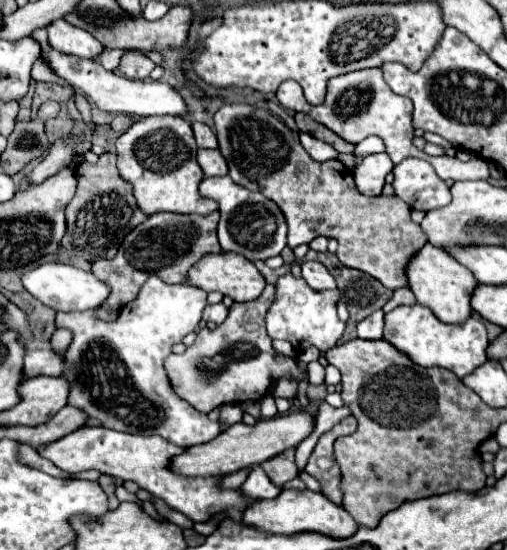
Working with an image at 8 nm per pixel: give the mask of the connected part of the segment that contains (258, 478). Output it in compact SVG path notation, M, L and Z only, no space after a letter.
M260 465L252 467L246 481L242 483L240 487L240 493L246 497L246 499L272 499L280 493L280 487L276 487L268 475L262 471Z

